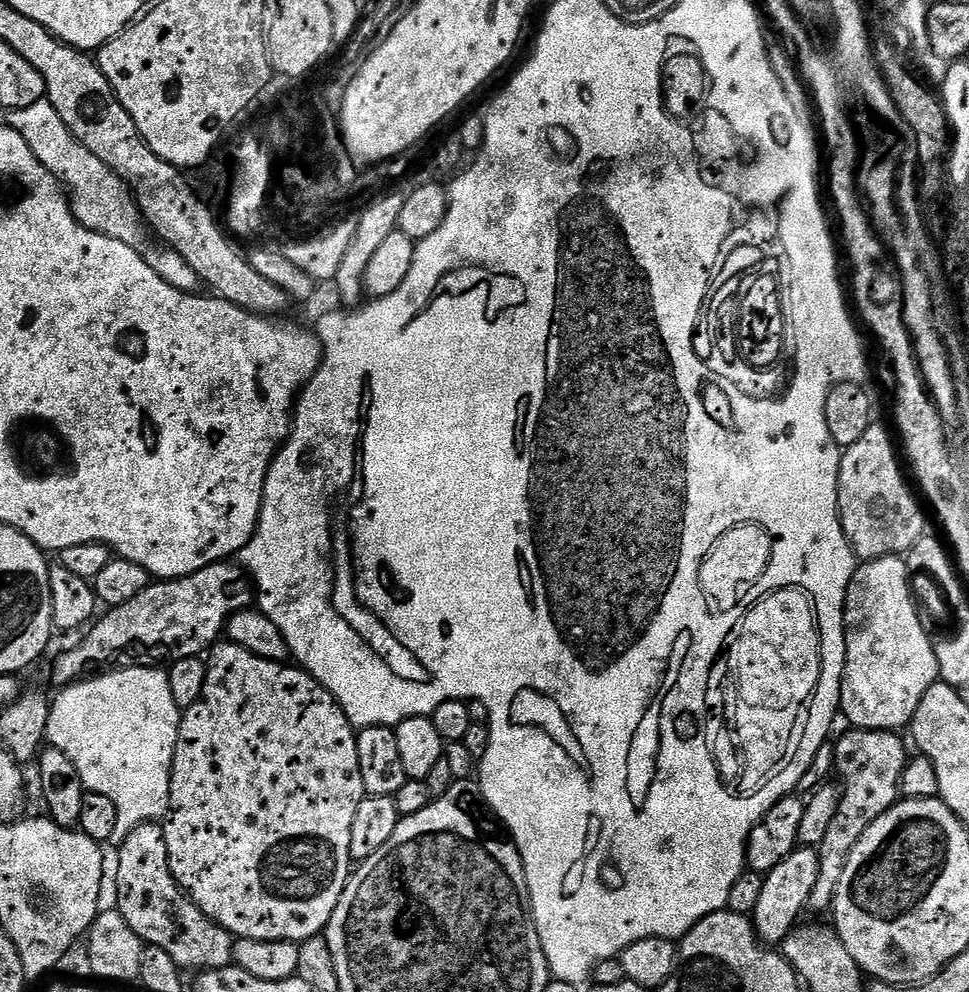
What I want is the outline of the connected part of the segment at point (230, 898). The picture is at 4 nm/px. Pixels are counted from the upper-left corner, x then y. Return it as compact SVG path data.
M227 642L217 643L211 649L206 663L206 686L202 686L198 702L194 702L194 706L181 715L172 763L168 815L163 821L170 870L180 883L180 889L187 892L188 897L212 921L231 932L233 937L241 940L309 940L327 929L354 868L350 854L350 826L354 826L354 814L358 814L358 806L366 795L362 786L362 770L358 770L357 729L353 728L335 698L299 666L287 668L287 663L258 658L250 654L250 650L242 650L242 646Z

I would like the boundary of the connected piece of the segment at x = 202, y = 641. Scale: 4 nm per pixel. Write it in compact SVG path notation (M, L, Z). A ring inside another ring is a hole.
M236 562L211 564L192 576L182 577L181 580L153 582L146 590L142 590L142 594L138 594L138 598L117 608L108 608L105 616L101 615L83 633L84 641L77 648L72 648L57 658L56 665L52 668L52 680L60 684L59 686L67 686L109 670L158 668L174 665L182 658L203 657L221 639L229 618L244 608L253 607L253 604L254 581Z

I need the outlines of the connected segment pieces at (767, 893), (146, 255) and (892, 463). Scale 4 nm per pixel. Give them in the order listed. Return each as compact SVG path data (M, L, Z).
M800 846L764 876L762 894L758 897L758 906L754 913L754 927L757 936L765 945L783 945L784 940L797 926L801 919L799 916L808 908L810 890L814 890L819 869L819 851L812 846Z
M47 98L32 106L13 109L7 116L8 126L18 130L22 138L26 138L30 150L34 150L34 158L38 158L38 162L46 166L48 173L60 181L79 224L133 248L144 259L146 266L150 266L150 270L154 270L154 274L158 274L162 282L174 286L174 290L193 294L201 291L202 282L190 267L190 262L186 262L186 258L182 258L172 248L148 241L149 233L142 227L140 207L133 199L131 189L114 170L78 142L74 134L70 134L69 128Z
M873 422L854 446L843 449L838 474L838 510L842 530L857 561L903 557L925 536L925 509L917 500L900 473L892 440L880 422Z

